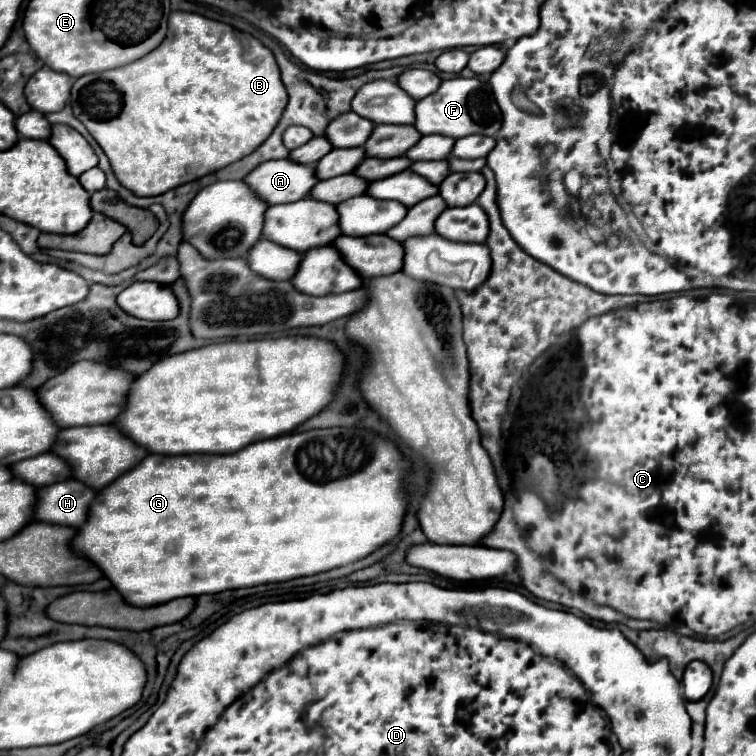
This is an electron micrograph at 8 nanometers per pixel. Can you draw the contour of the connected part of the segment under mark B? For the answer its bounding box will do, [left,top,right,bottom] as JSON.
[70,12,288,196]

